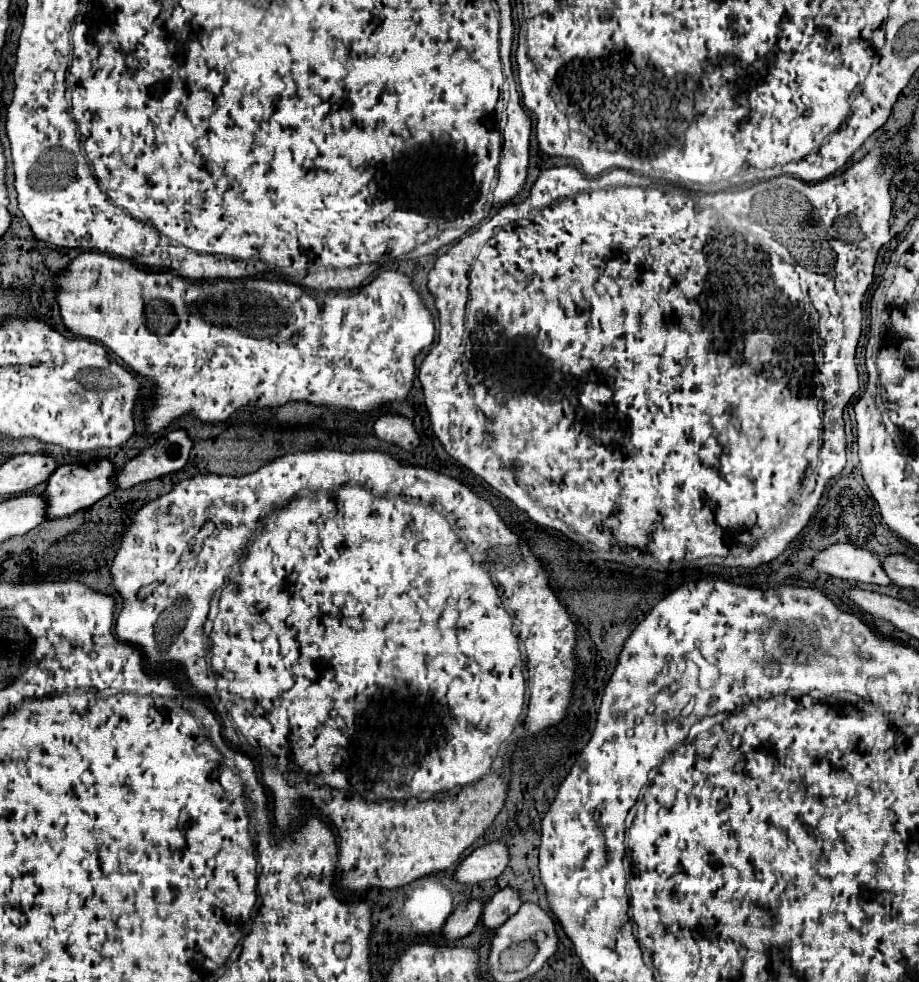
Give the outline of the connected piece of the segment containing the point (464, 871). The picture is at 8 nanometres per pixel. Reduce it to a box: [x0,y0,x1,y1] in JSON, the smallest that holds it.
[455,840,509,884]

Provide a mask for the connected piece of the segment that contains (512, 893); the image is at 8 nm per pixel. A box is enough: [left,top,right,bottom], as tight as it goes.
[481,888,523,928]

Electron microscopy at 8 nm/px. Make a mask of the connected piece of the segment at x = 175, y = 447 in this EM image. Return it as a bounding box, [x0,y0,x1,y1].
[117,430,193,488]

